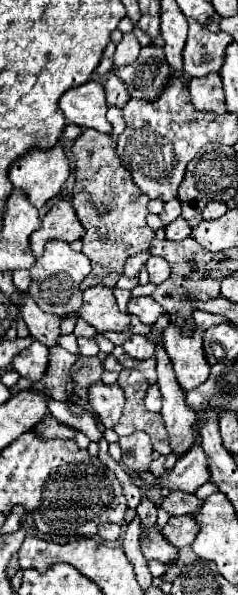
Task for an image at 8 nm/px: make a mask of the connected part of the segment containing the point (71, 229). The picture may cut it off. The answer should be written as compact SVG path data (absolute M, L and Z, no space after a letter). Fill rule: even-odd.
M61 199L57 201L49 213L43 217L43 223L37 231L31 233L29 243L31 243L31 251L35 257L43 255L43 247L47 241L57 239L57 241L65 241L65 243L73 243L77 239L83 237L83 227L71 207L69 201Z

